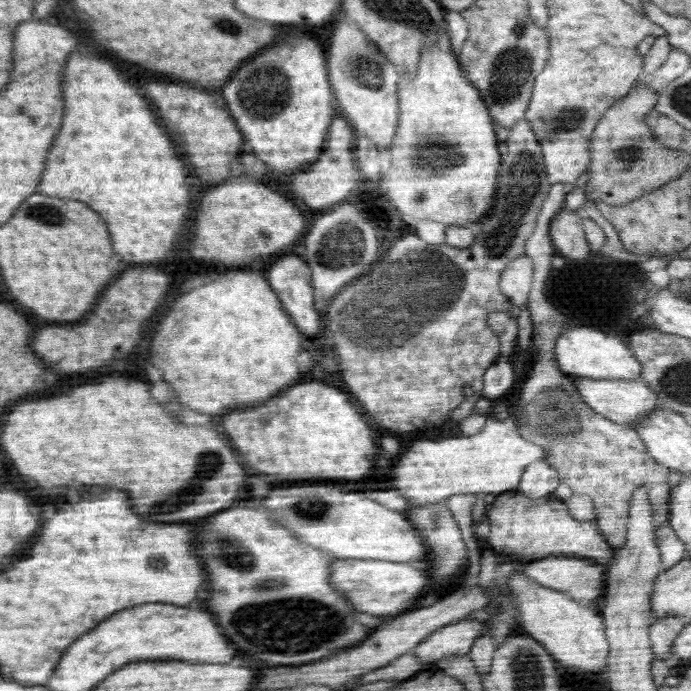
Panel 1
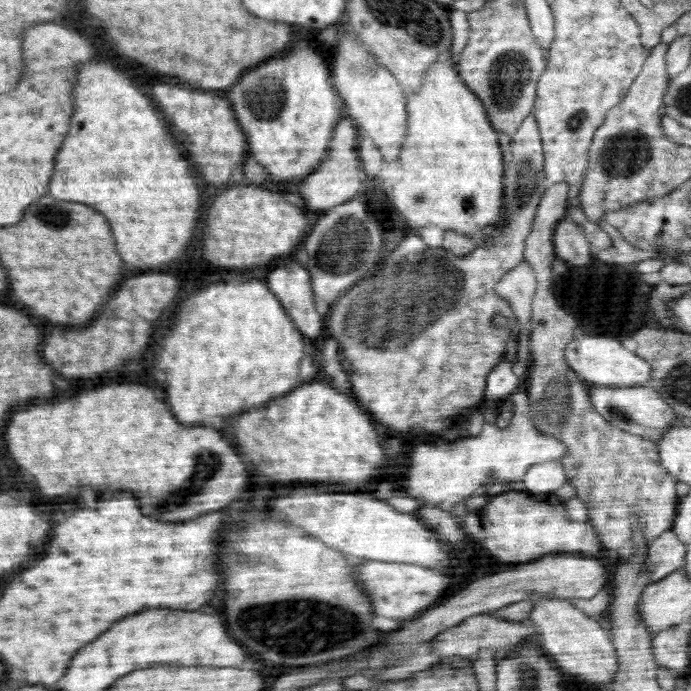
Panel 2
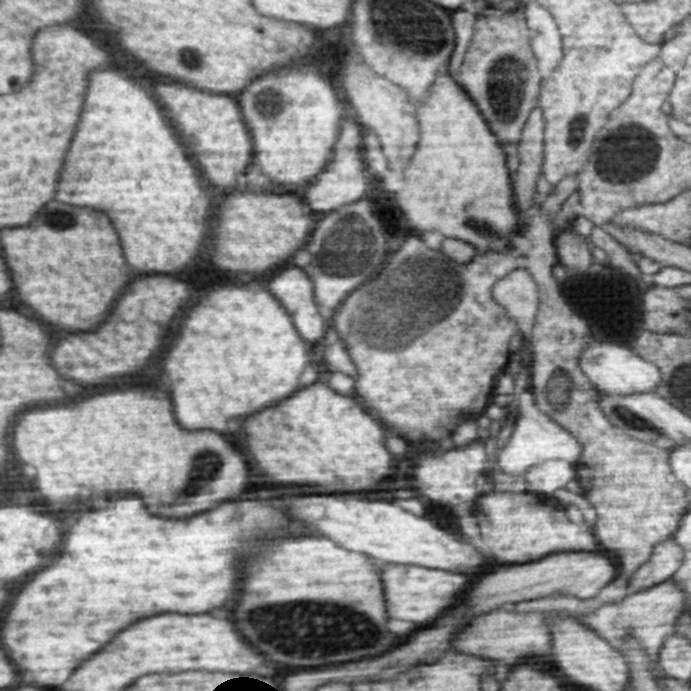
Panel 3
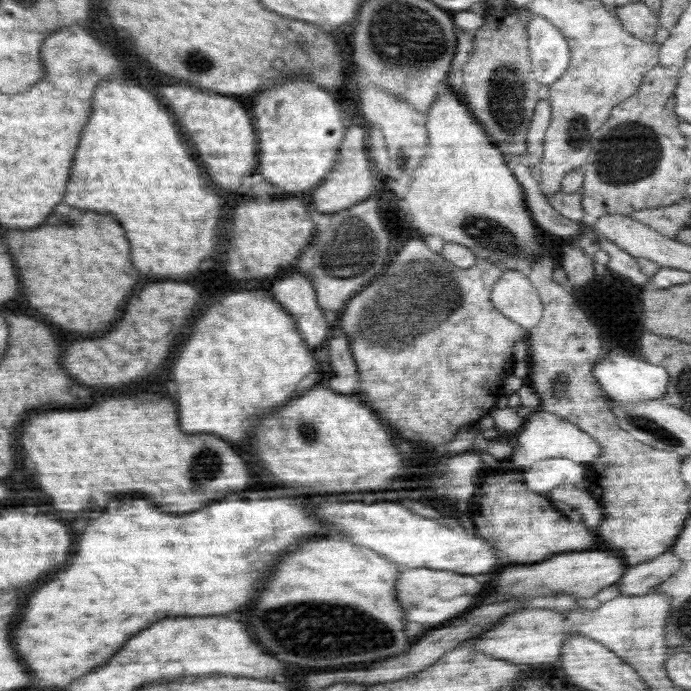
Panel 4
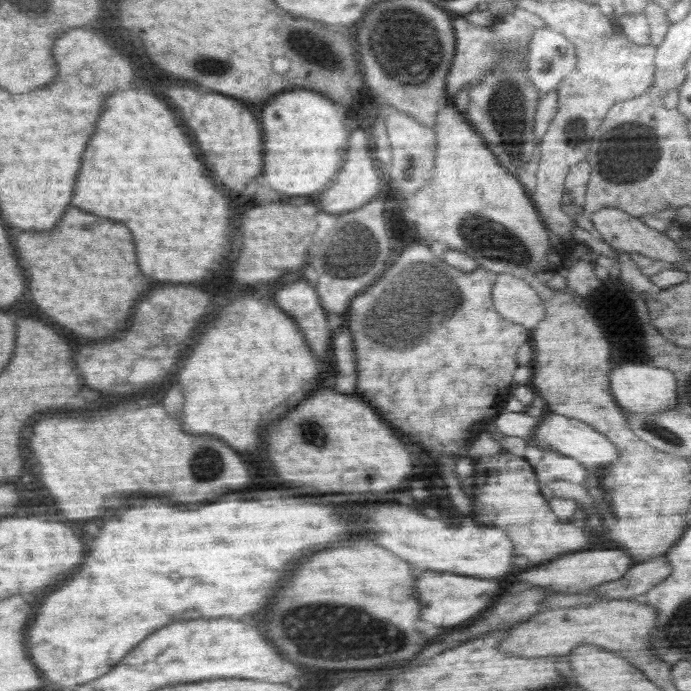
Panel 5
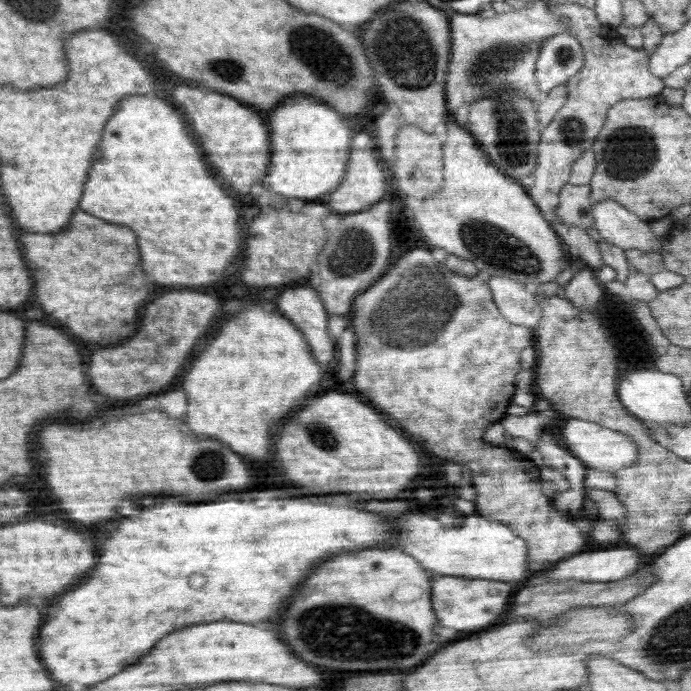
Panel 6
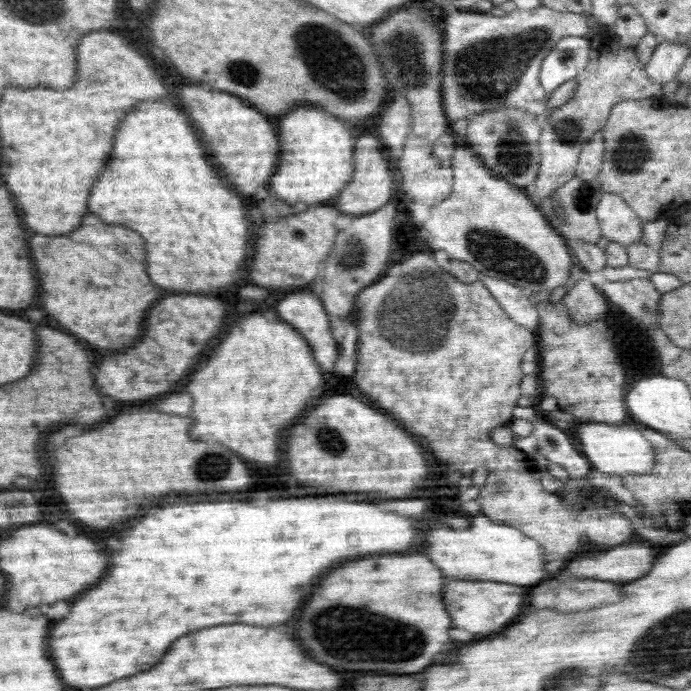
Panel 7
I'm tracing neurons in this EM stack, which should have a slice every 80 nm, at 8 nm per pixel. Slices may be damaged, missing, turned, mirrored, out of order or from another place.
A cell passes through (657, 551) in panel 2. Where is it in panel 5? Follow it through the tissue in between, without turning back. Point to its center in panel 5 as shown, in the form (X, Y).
(643, 577)

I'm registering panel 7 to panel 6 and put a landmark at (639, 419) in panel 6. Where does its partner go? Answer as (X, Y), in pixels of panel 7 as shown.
(639, 419)

